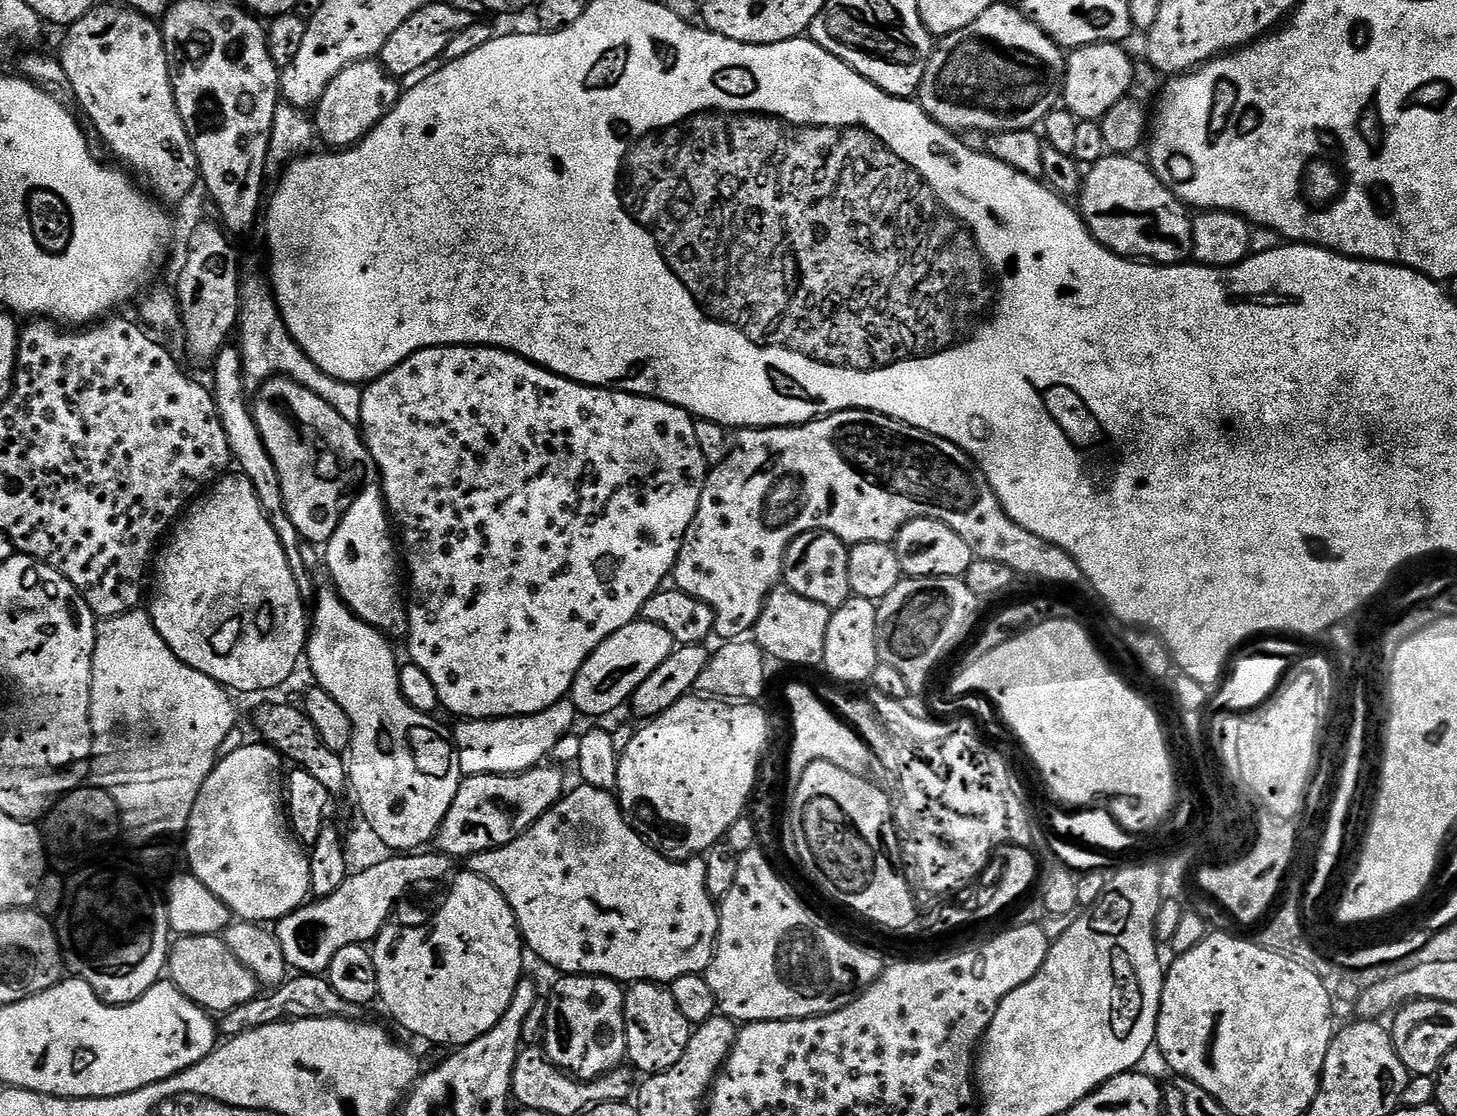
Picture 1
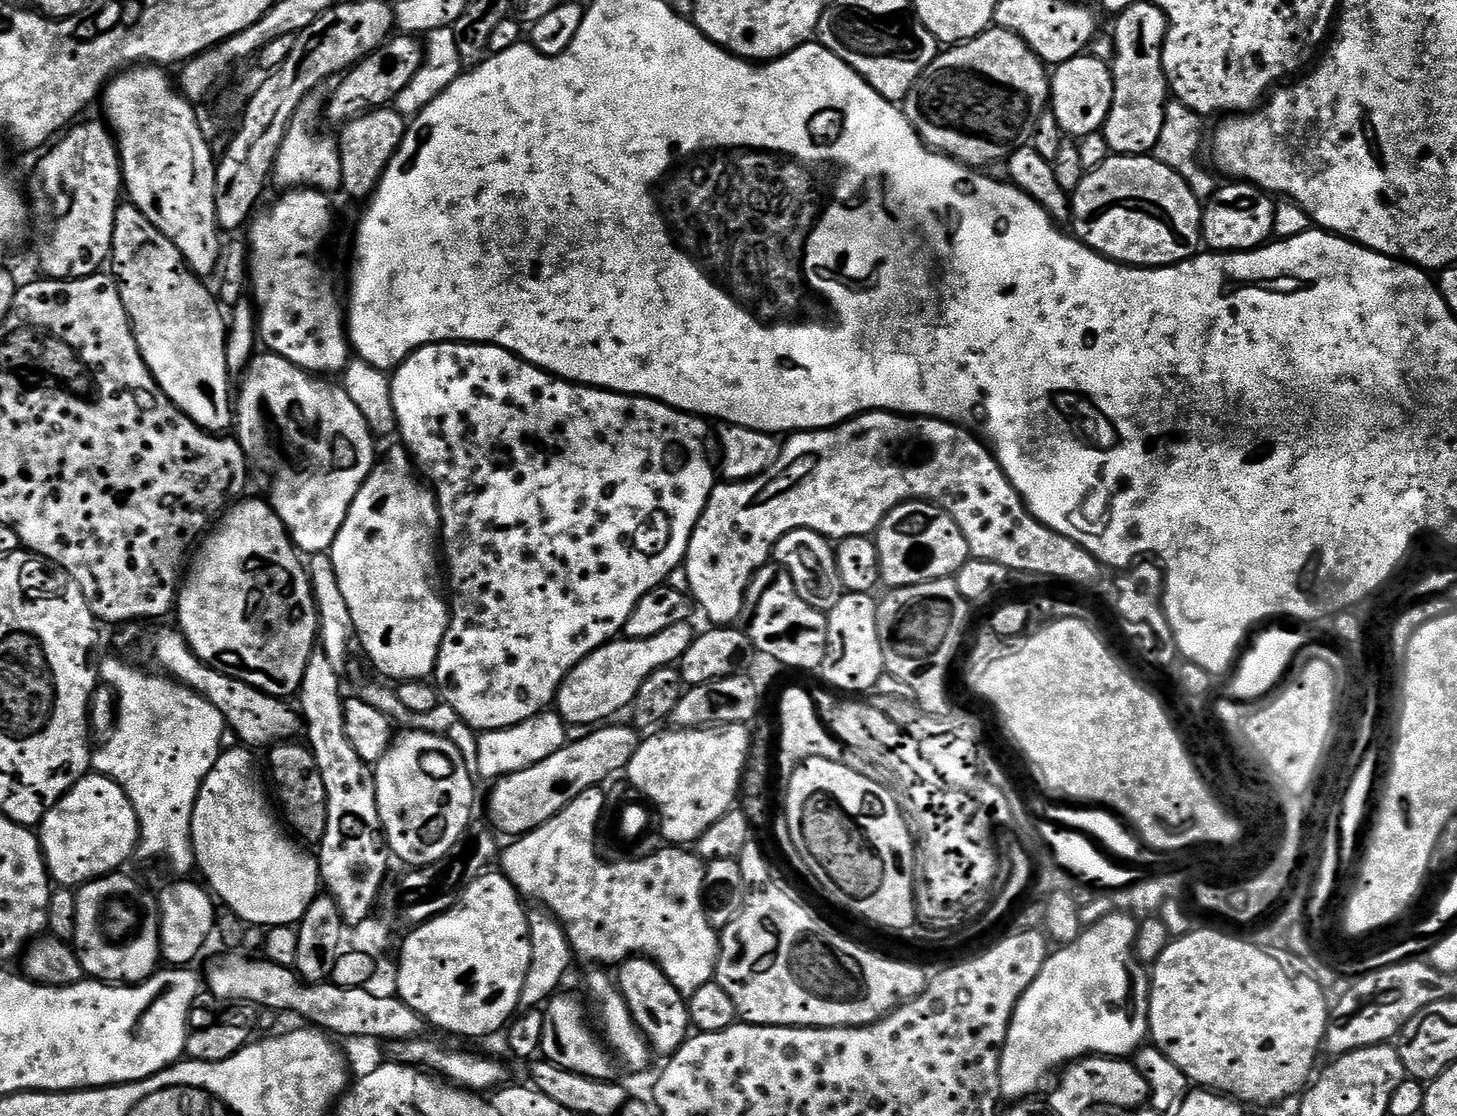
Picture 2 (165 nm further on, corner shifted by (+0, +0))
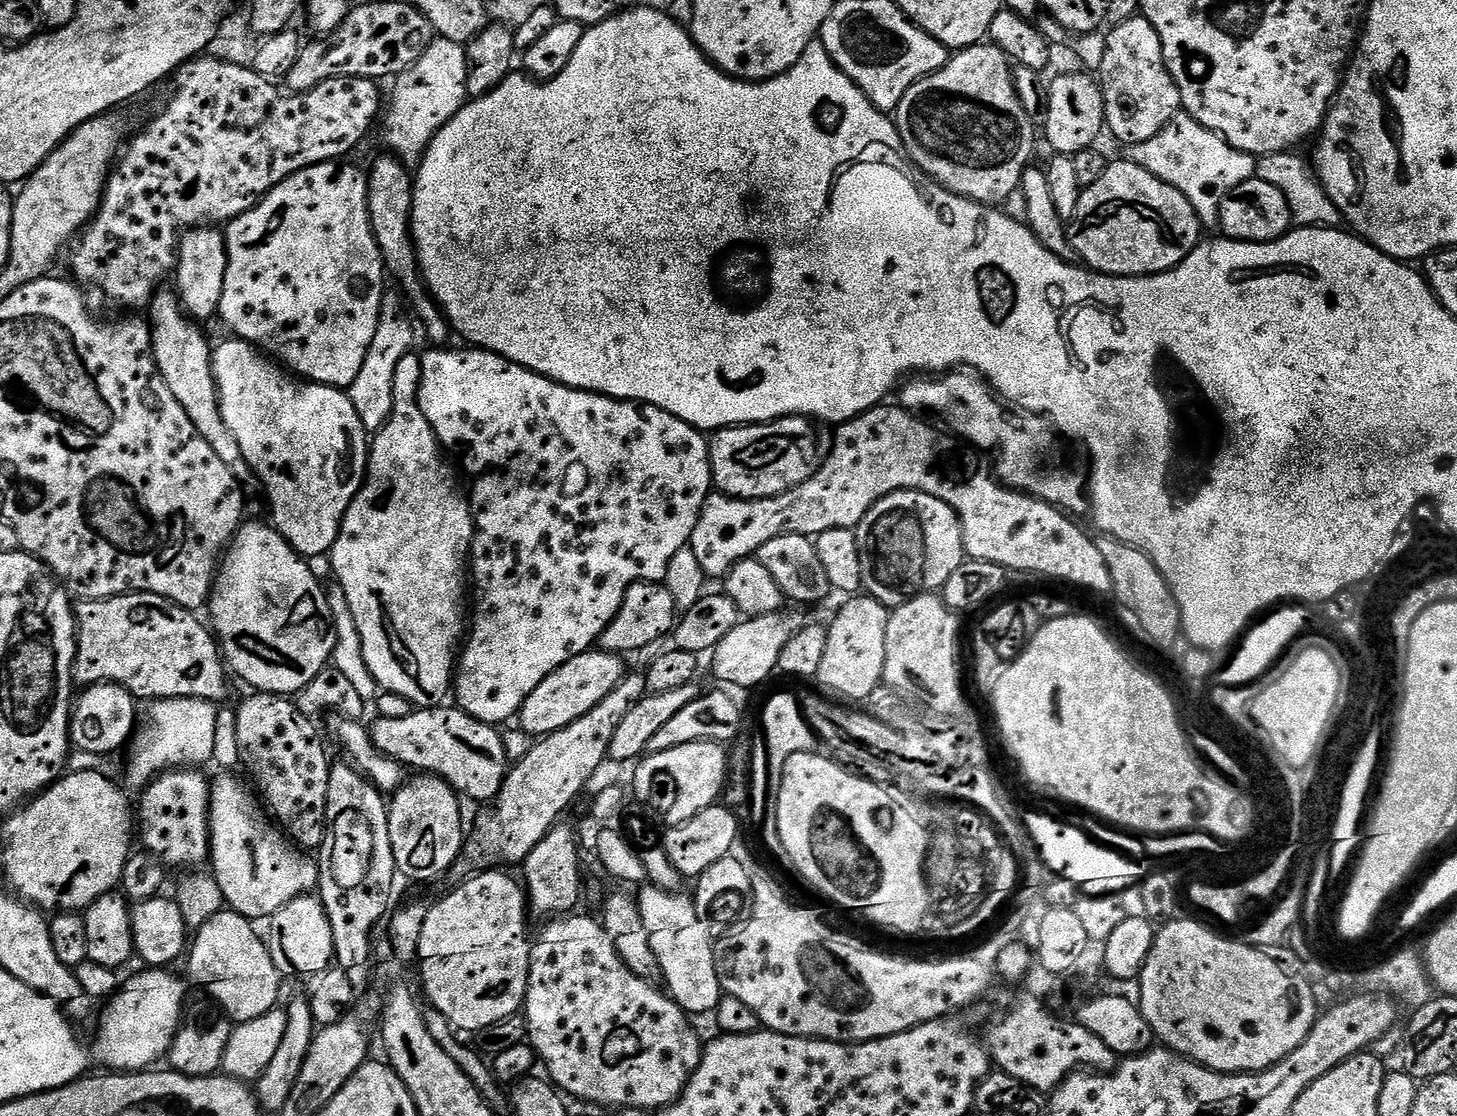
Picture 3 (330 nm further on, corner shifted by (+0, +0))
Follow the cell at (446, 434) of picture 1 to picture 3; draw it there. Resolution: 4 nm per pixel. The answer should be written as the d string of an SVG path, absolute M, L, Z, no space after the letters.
M436 346L431 349L433 352L421 355L421 382L417 402L440 444L448 450L457 448L465 470L473 476L470 503L475 532L470 553L470 584L472 588L476 587L476 613L473 616L471 613L470 631L458 656L458 667L454 672L454 700L456 696L455 703L466 715L484 724L501 726L519 713L526 698L530 698L530 694L538 690L540 683L554 674L554 670L570 662L570 658L589 651L599 641L602 630L606 630L614 614L618 614L628 587L641 582L666 580L671 559L680 550L689 547L702 506L713 491L712 463L708 457L709 441L705 433L670 414L665 408L618 400L602 396L599 392L586 392L582 388L569 388L559 380L549 380L496 352L475 346L452 347Z

